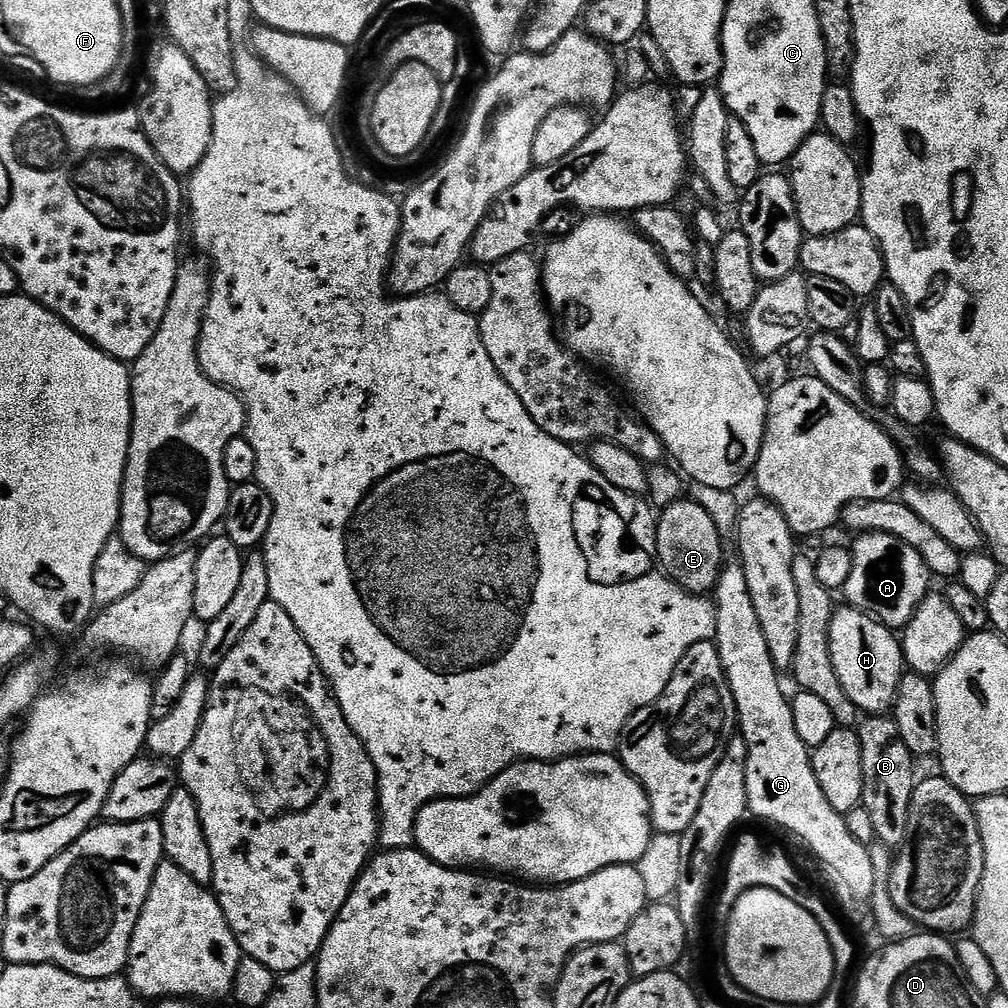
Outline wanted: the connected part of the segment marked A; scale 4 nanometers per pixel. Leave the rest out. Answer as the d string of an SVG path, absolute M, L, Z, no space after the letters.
M865 532L857 535L855 540L856 544L851 545L852 569L850 570L850 578L842 589L842 596L848 599L845 601L851 607L860 612L868 613L869 616L879 620L887 628L902 630L910 622L914 610L918 610L918 606L924 601L924 597L929 595L928 580L930 581L930 573L926 562L922 562L922 558L918 554L918 550L914 550L914 546L910 546L890 534Z

